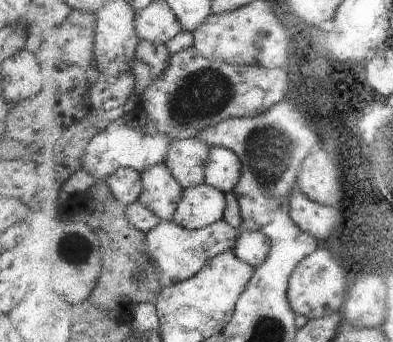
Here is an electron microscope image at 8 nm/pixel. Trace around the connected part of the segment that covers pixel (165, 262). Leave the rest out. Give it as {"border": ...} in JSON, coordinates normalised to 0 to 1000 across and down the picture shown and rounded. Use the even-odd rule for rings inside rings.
{"border":[[[565,640],[529,664],[486,673],[453,658],[445,643],[412,649],[392,675],[377,678],[377,746],[407,781],[407,827],[412,839],[433,839],[458,822],[473,822],[501,807],[504,798],[537,769],[537,760],[570,737],[595,731],[616,687],[618,670],[601,670],[583,646]]]}

